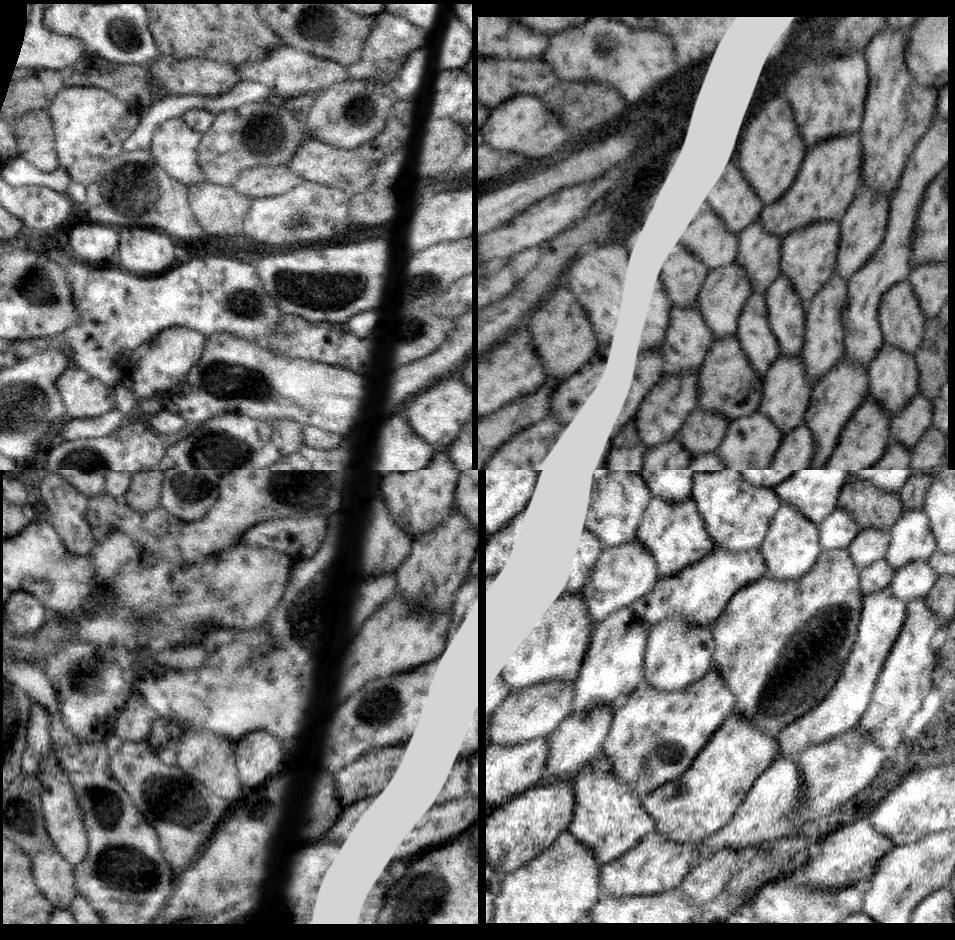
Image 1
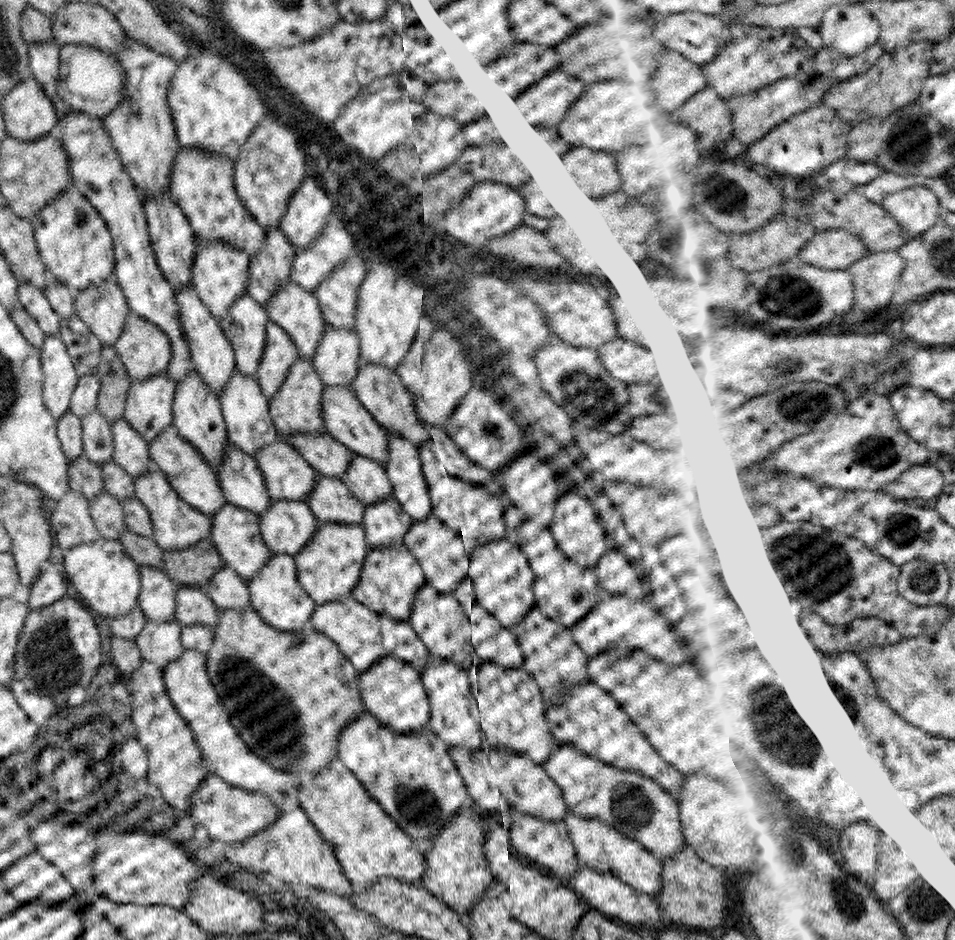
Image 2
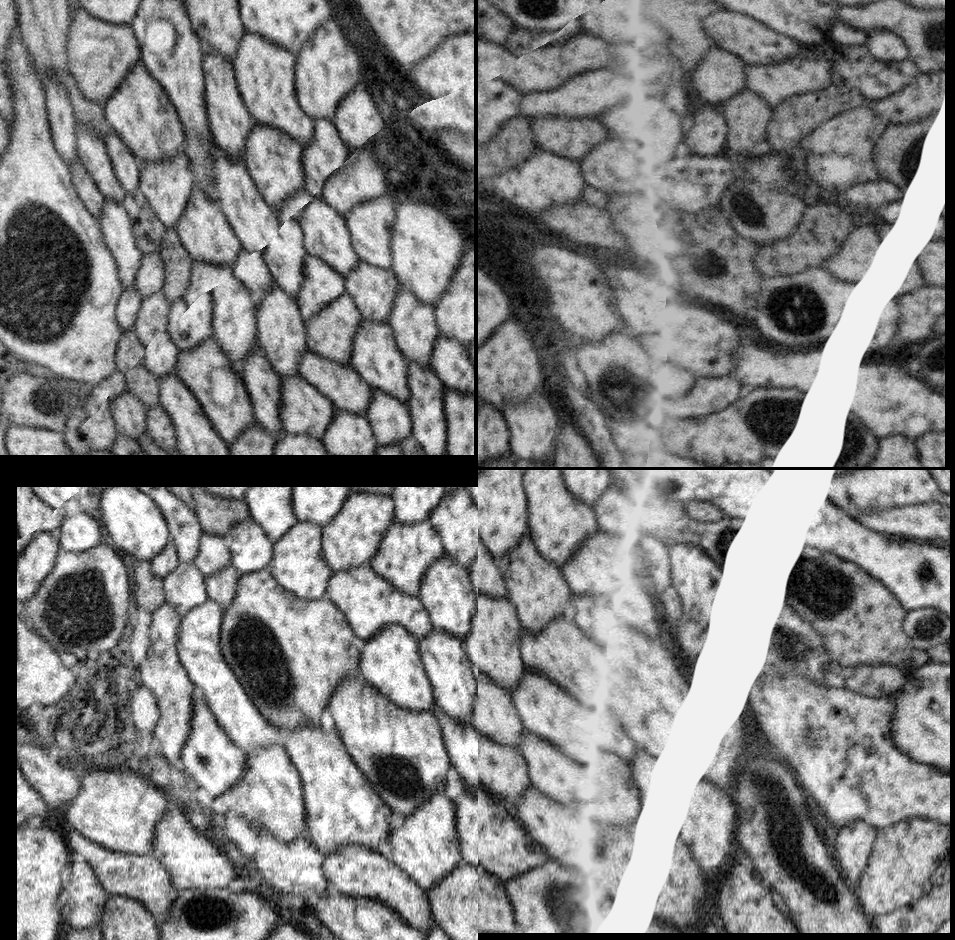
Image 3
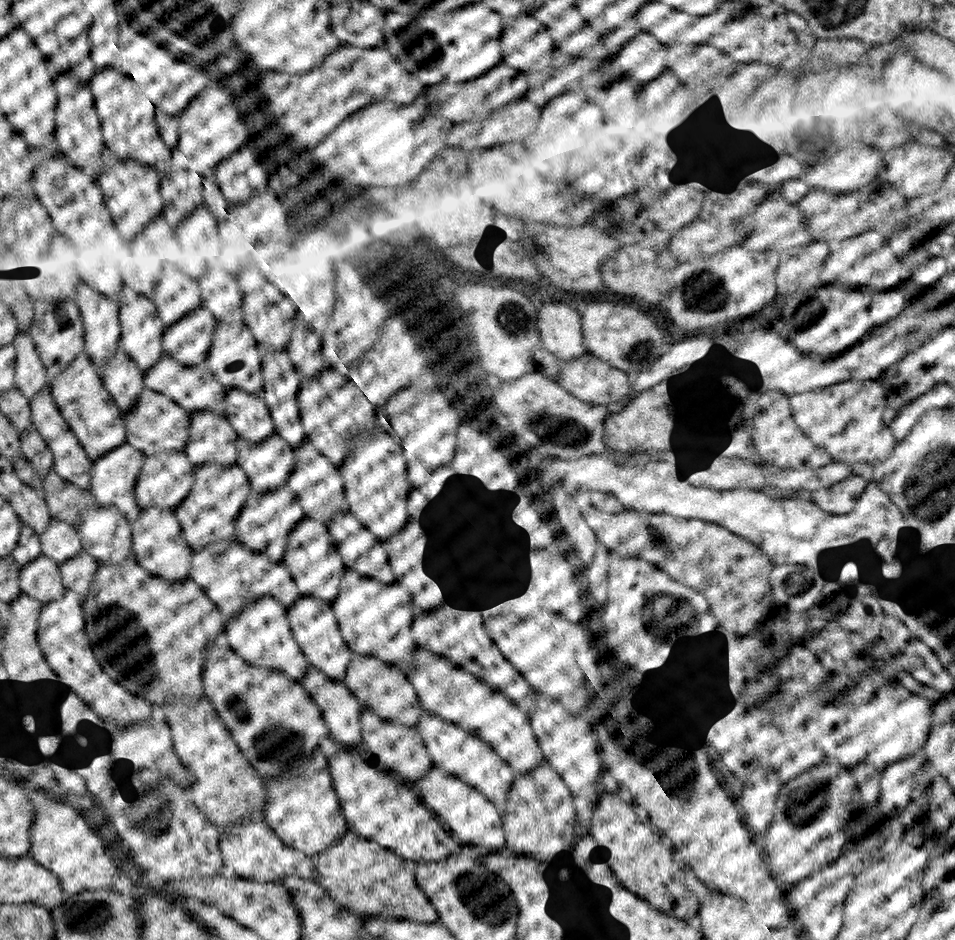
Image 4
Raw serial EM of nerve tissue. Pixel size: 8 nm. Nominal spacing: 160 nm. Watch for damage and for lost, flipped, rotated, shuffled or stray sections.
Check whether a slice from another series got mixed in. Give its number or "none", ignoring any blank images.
none

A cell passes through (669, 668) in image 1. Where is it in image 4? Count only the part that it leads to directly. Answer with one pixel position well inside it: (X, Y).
(258, 633)

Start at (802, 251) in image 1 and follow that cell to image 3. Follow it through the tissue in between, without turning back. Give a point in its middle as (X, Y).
(273, 160)

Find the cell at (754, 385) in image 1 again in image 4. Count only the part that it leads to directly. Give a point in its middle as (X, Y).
(187, 341)

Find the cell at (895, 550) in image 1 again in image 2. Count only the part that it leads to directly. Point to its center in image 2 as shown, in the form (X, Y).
(156, 601)

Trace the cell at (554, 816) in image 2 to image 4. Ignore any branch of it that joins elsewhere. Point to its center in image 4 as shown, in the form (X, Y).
(387, 693)

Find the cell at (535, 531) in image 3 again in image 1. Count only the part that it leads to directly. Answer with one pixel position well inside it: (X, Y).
(420, 499)

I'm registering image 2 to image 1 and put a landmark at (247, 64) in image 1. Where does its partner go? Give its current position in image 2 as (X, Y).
(827, 137)

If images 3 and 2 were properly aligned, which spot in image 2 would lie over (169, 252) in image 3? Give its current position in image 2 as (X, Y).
(97, 355)

